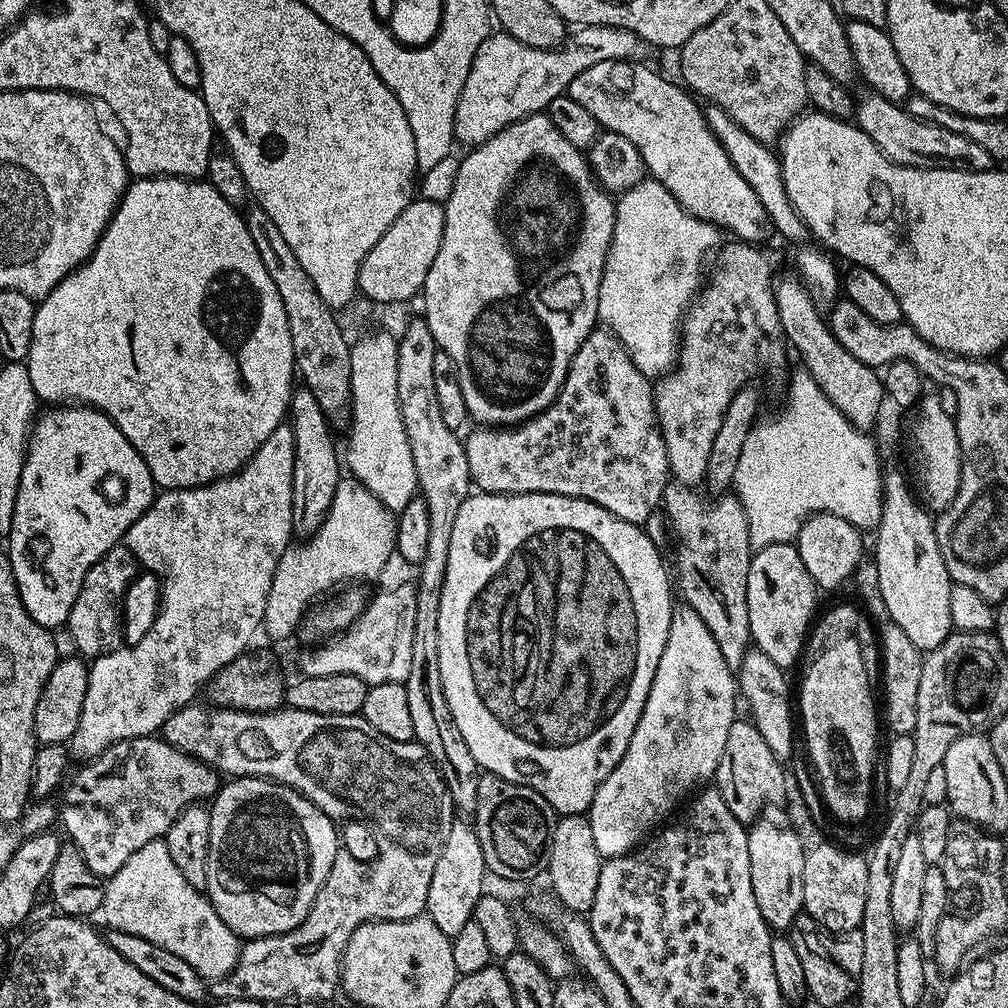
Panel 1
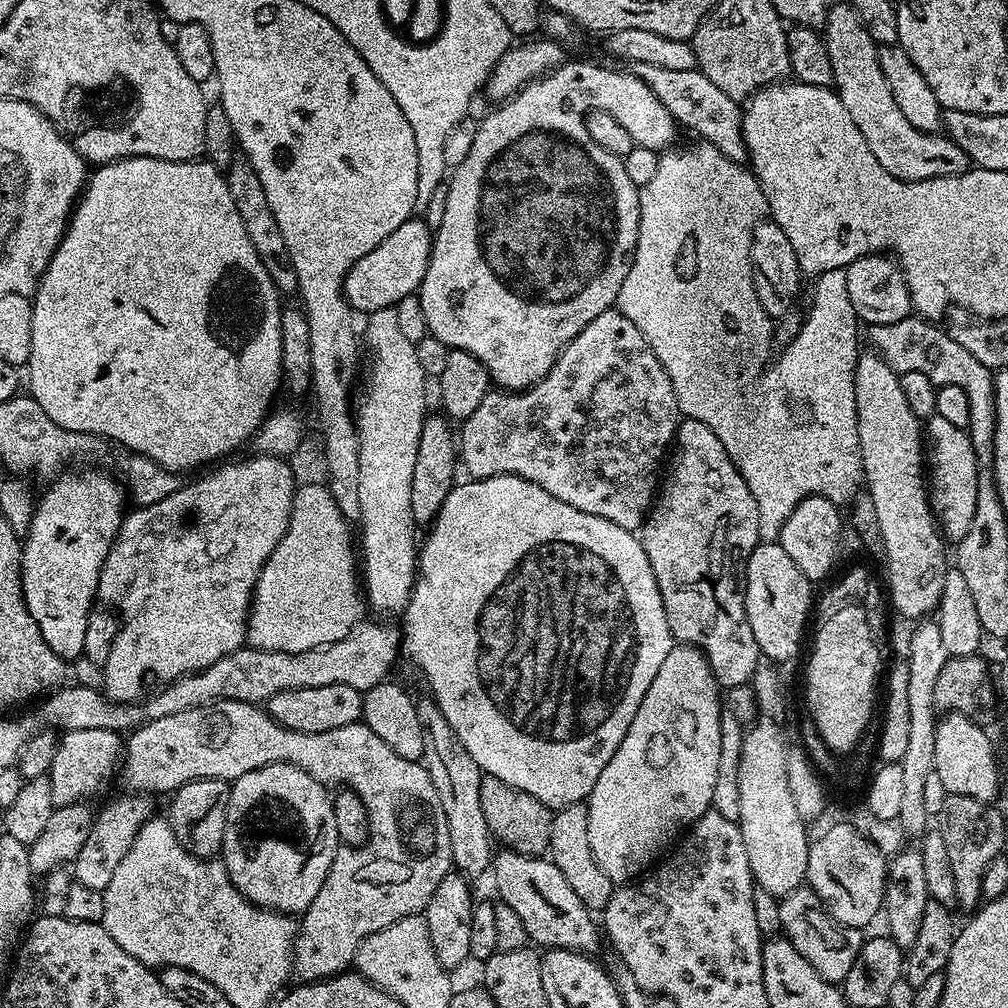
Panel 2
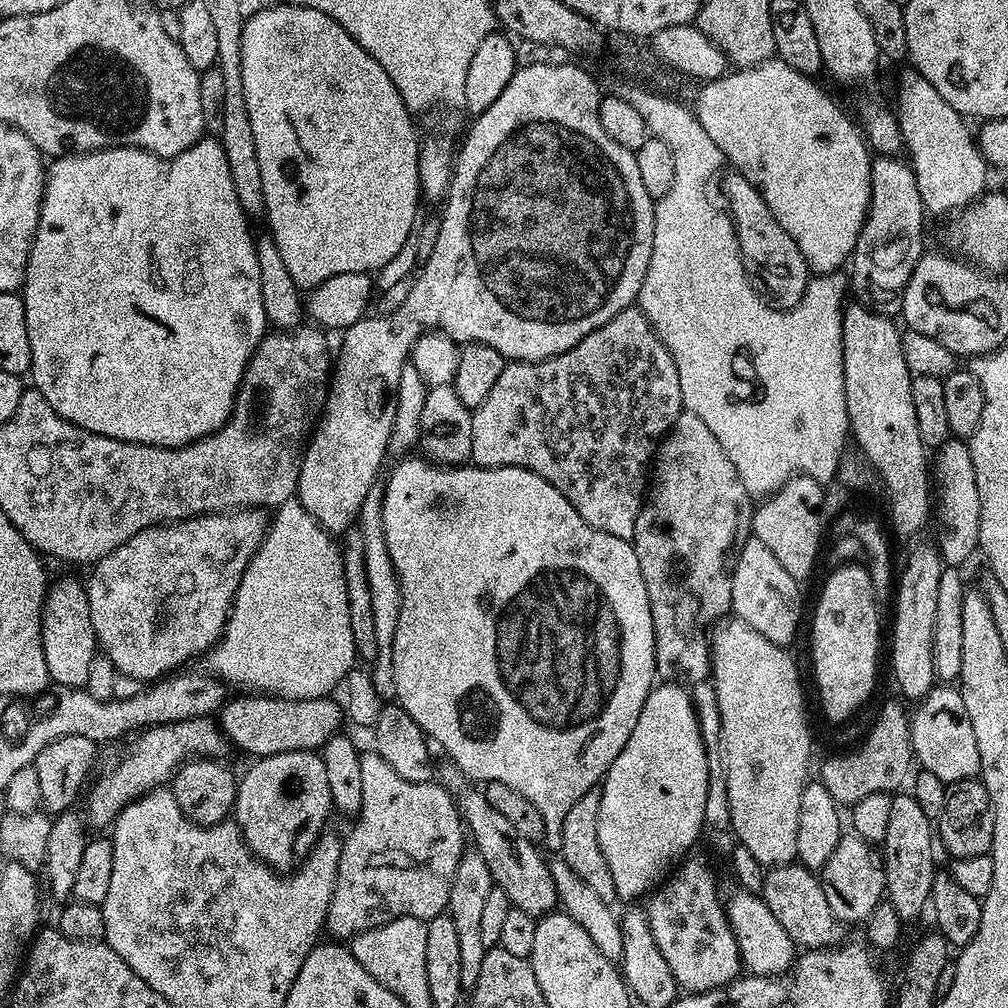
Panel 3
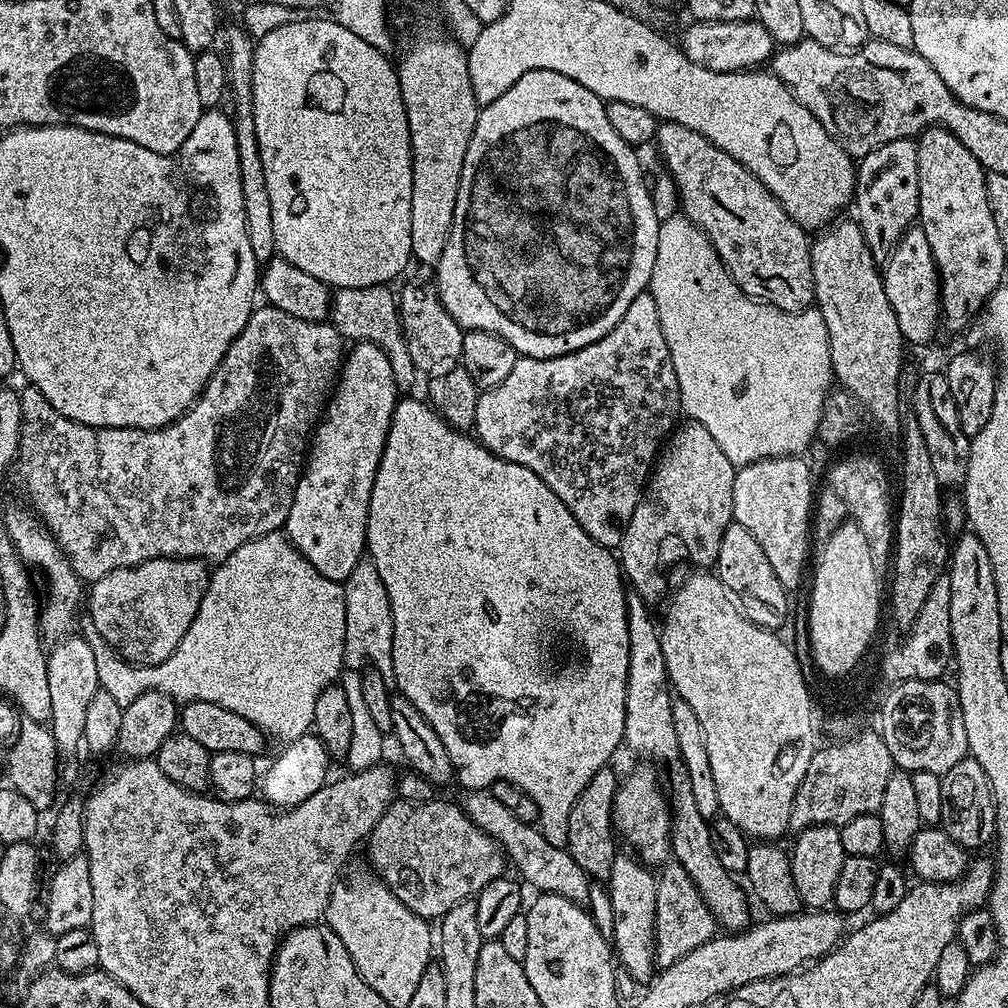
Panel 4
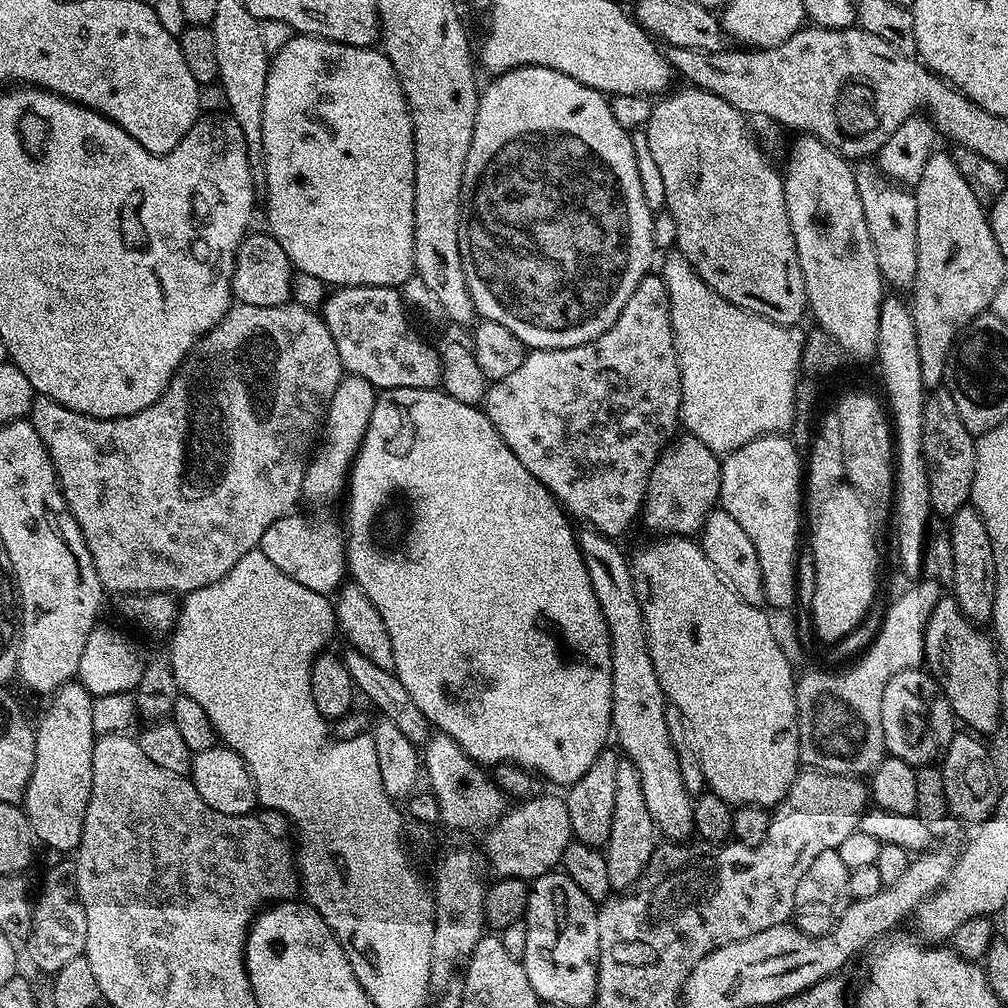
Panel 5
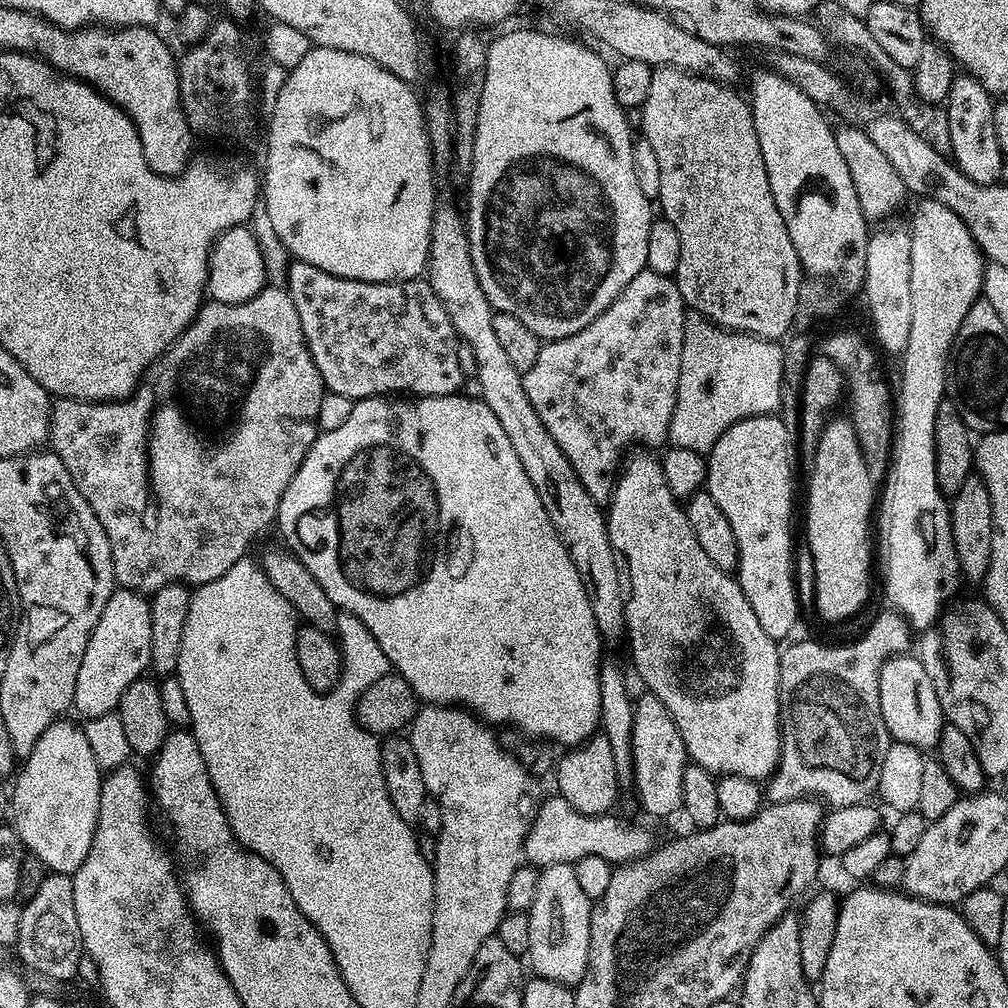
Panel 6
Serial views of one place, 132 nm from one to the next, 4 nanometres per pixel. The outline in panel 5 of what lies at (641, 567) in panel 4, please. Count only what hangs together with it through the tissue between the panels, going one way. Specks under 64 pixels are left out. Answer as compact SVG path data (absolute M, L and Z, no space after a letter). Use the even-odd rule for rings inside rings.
M687 434L680 435L656 459L644 495L642 524L644 520L645 526L656 532L652 534L659 534L661 537L695 537L720 499L721 457L712 452L706 442Z

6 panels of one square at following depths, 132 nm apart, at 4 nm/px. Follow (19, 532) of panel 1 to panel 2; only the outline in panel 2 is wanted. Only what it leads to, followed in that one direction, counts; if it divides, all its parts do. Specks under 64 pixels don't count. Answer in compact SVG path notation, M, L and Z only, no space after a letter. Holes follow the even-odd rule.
M61 471L49 483L53 484L35 501L29 532L22 539L20 549L20 581L26 610L30 610L30 618L38 622L38 630L42 630L46 646L50 646L50 650L54 650L54 654L58 654L65 662L72 662L84 654L86 622L94 611L92 600L97 599L102 566L126 515L126 488L108 472L68 471Z

